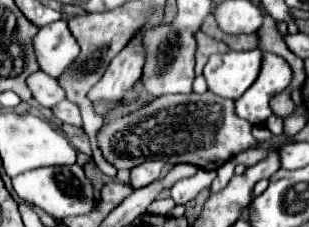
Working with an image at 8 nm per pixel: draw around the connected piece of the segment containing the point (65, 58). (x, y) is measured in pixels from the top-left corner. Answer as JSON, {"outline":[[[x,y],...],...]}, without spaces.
{"outline":[[[65,19],[39,29],[39,35],[35,35],[35,55],[41,71],[55,79],[71,67],[79,55],[79,43],[71,35]]]}

